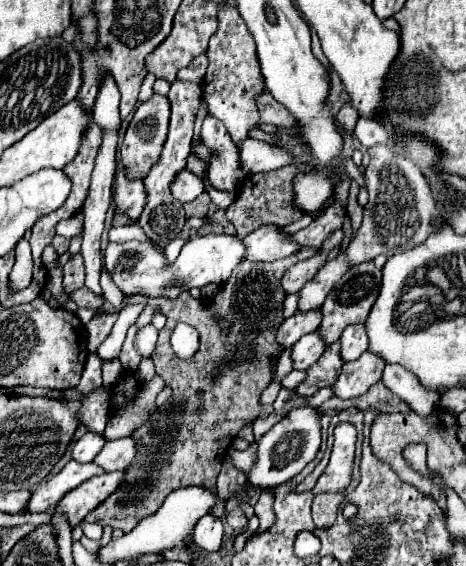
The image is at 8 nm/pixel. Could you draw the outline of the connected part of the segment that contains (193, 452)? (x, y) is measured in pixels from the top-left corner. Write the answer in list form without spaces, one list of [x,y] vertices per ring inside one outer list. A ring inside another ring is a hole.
[[[304,246],[298,254],[278,262],[240,262],[232,278],[222,284],[214,298],[200,300],[192,298],[188,292],[182,292],[176,300],[168,300],[166,296],[150,298],[136,326],[142,328],[148,324],[154,308],[168,318],[166,326],[160,330],[152,362],[156,374],[172,388],[172,398],[150,416],[148,426],[140,426],[132,434],[138,444],[138,456],[128,466],[124,484],[96,506],[84,522],[130,532],[144,516],[160,508],[168,492],[194,484],[216,488],[220,472],[218,458],[228,450],[232,438],[260,414],[272,412],[270,406],[260,404],[260,394],[272,380],[272,360],[280,358],[282,352],[280,344],[276,344],[276,328],[284,322],[282,310],[286,292],[282,288],[282,276],[290,266],[310,258],[316,251]],[[220,318],[230,324],[226,332],[222,332],[218,324]],[[180,322],[200,332],[200,350],[190,360],[176,358],[170,346],[170,334]]]

